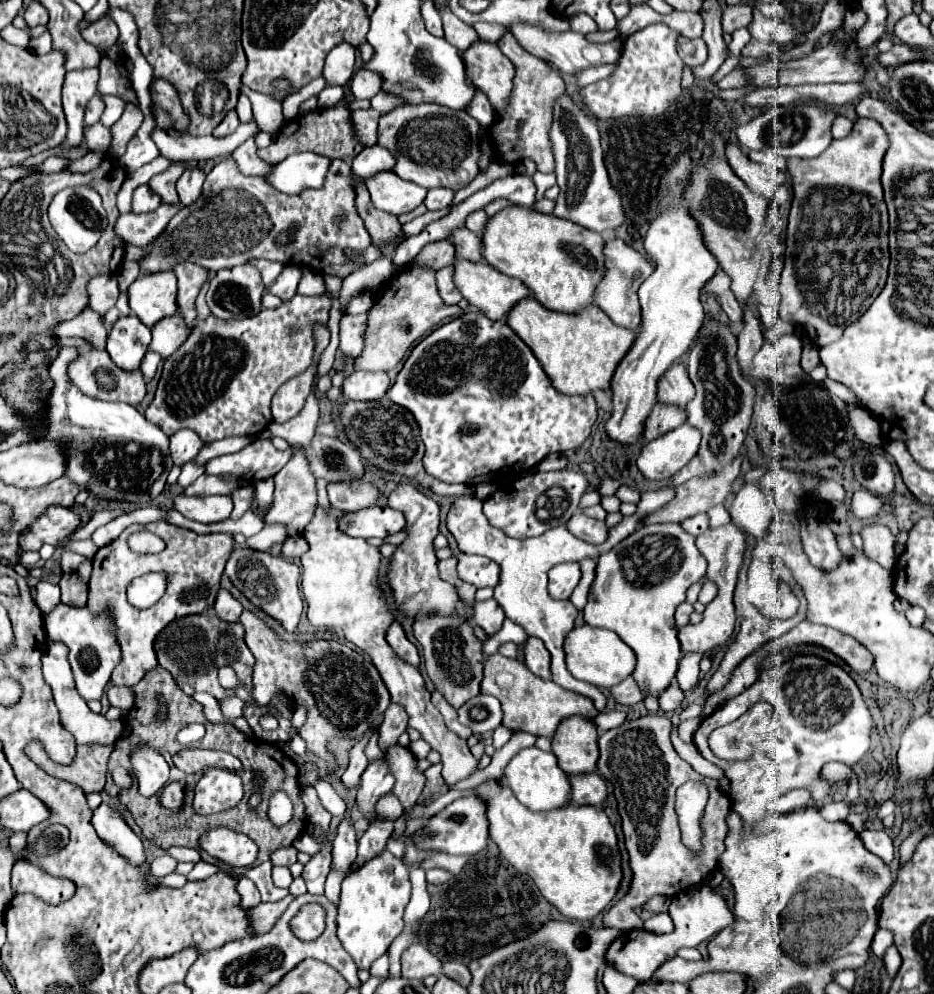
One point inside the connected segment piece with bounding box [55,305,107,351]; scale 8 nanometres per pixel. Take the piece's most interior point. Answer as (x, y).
(88, 325)

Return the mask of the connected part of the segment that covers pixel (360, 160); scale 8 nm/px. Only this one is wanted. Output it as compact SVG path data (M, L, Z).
M373 145L365 147L357 157L351 161L351 169L361 179L369 179L381 171L391 171L395 165L395 159L391 153L387 153L383 147Z

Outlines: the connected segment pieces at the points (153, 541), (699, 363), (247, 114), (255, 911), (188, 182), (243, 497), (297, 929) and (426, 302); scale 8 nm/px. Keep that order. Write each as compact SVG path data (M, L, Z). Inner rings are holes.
M139 531L129 537L129 547L135 553L159 553L159 551L163 551L165 543L161 537L153 535L149 531Z
M705 317L701 329L693 339L693 347L687 359L689 379L697 391L693 401L687 403L687 415L689 415L687 423L691 427L697 427L703 433L703 439L699 453L673 477L675 487L689 481L691 477L705 475L715 467L727 465L739 453L739 445L743 445L753 413L755 389L749 381L743 379L735 359L735 351L737 351L737 337L731 333L729 325L721 323L719 319Z
M241 95L239 97L239 103L237 103L237 109L235 111L237 111L241 123L245 123L245 121L249 121L253 117L253 113L251 113L251 101L247 99L247 95Z
M287 895L285 899L281 901L275 901L275 903L259 903L257 907L253 907L249 911L251 919L253 919L253 929L255 933L263 935L267 931L271 931L271 927L275 925L275 921L285 913L287 905L293 901L295 897L293 895Z
M189 167L183 171L183 175L177 181L177 193L181 199L181 205L187 207L191 203L195 203L201 195L201 185L205 181L205 173L203 169L197 167Z
M243 486L233 491L231 498L234 508L230 515L232 519L239 519L249 509L252 503L253 488L252 486Z
M309 903L299 911L299 915L291 921L294 935L304 941L312 941L325 929L325 913L317 903Z
M419 267L403 269L395 275L375 305L369 309L369 329L363 355L355 359L355 369L365 371L391 371L405 353L431 331L431 327L461 315L459 305L445 305L437 293L435 273L423 271Z

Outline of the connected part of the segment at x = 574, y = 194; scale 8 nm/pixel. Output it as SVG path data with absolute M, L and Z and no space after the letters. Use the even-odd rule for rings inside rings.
M561 95L553 103L553 125L549 137L553 145L555 175L559 175L561 189L553 213L561 219L569 219L597 233L617 229L623 223L627 223L627 211L621 203L621 193L611 185L603 161L597 121L591 115L587 115L569 95Z

